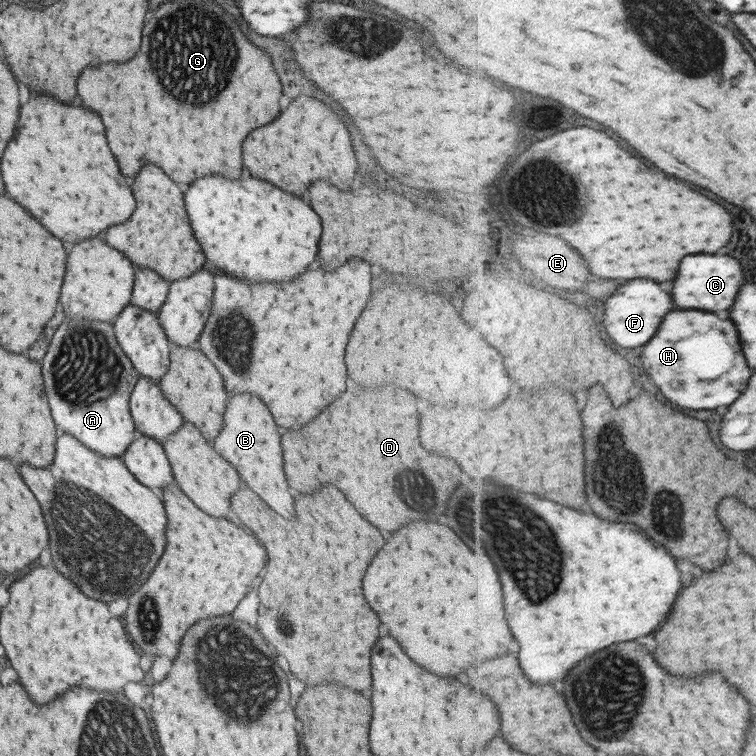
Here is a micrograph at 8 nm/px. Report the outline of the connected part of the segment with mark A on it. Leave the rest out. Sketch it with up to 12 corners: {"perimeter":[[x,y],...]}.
{"perimeter":[[66,318],[42,360],[52,418],[125,454],[140,374],[112,323]]}

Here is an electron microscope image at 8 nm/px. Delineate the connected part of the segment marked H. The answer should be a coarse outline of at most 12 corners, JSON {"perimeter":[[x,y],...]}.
{"perimeter":[[678,308],[641,352],[672,402],[732,406],[754,376],[736,323]]}

